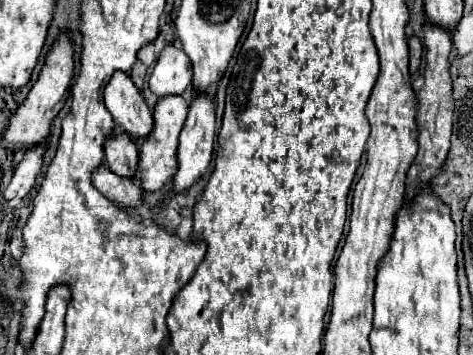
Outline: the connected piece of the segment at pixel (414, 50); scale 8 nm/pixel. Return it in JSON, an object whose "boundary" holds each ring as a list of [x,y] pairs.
{"boundary":[[[417,35],[409,37],[409,51],[411,51],[411,73],[415,73],[419,69],[421,55],[423,55],[423,45],[421,45],[421,39]]]}

